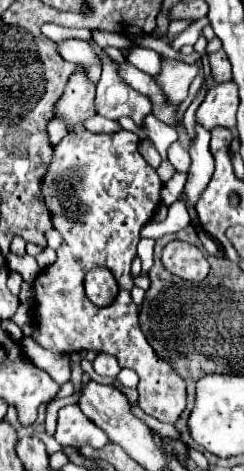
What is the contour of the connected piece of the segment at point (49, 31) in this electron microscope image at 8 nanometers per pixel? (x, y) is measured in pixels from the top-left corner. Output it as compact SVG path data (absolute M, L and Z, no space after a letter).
M46 23L42 26L41 31L45 37L54 42L61 42L69 38L80 38L84 40L90 40L92 38L92 33L88 29L70 29L53 23Z

